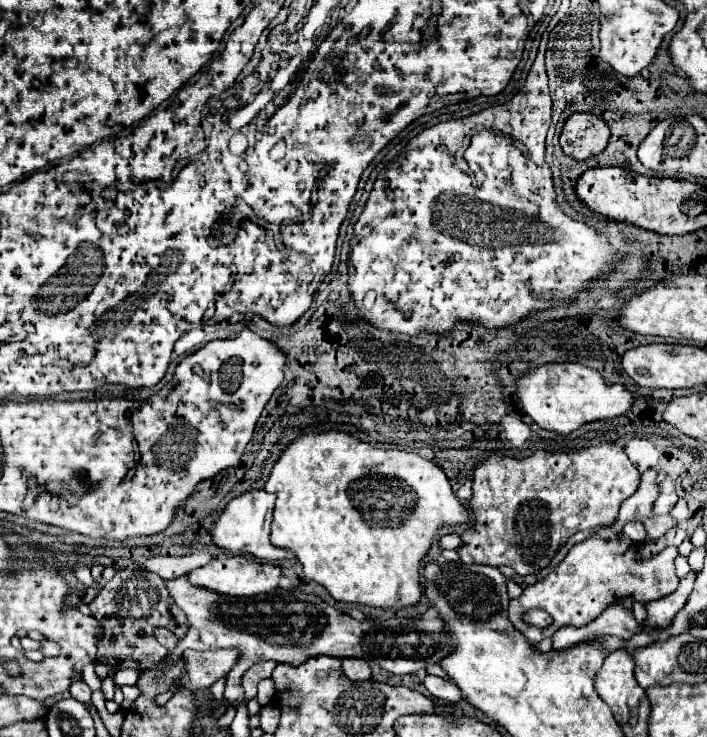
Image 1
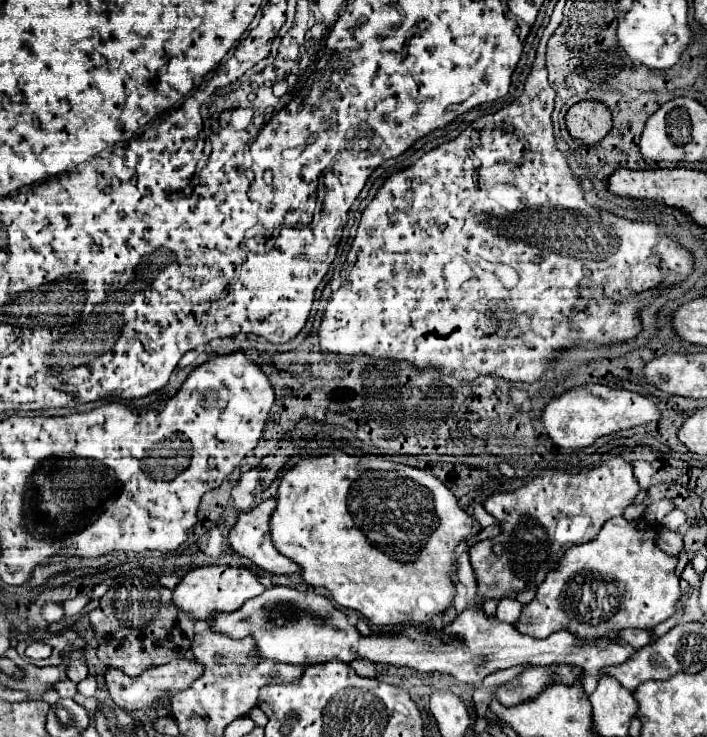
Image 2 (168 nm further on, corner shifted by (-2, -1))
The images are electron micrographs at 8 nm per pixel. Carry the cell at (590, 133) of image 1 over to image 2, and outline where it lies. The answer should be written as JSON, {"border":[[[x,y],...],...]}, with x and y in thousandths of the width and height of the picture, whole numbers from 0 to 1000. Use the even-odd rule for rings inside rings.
{"border":[[[827,134],[813,140],[802,151],[802,175],[808,186],[836,197],[850,191],[864,178],[864,151],[844,134]]]}

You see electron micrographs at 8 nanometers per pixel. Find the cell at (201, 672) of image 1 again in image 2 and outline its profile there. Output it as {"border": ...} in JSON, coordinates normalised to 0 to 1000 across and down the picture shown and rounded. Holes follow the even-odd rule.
{"border":[[[250,894],[242,897],[236,902],[225,902],[225,905],[214,905],[208,910],[202,910],[194,919],[182,919],[174,910],[163,910],[163,905],[151,905],[151,910],[146,913],[149,919],[149,929],[157,940],[157,948],[163,951],[163,957],[168,962],[177,965],[188,965],[188,962],[205,962],[205,959],[216,959],[225,954],[225,943],[236,940],[239,946],[264,935],[281,916],[287,913],[287,905],[279,897],[264,897],[264,894]]]}

